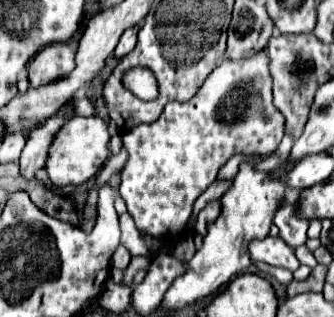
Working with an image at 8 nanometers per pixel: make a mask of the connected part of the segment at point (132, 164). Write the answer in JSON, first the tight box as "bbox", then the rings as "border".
{"bbox":[119,53,285,239],"border":[[[257,53],[245,61],[225,59],[201,85],[197,97],[187,103],[171,101],[161,117],[149,125],[137,125],[123,135],[129,159],[121,171],[119,193],[127,203],[127,211],[135,219],[137,229],[153,239],[173,239],[187,231],[195,199],[217,179],[219,169],[237,153],[269,155],[283,139],[285,119],[271,103],[271,77],[265,53]]]}

